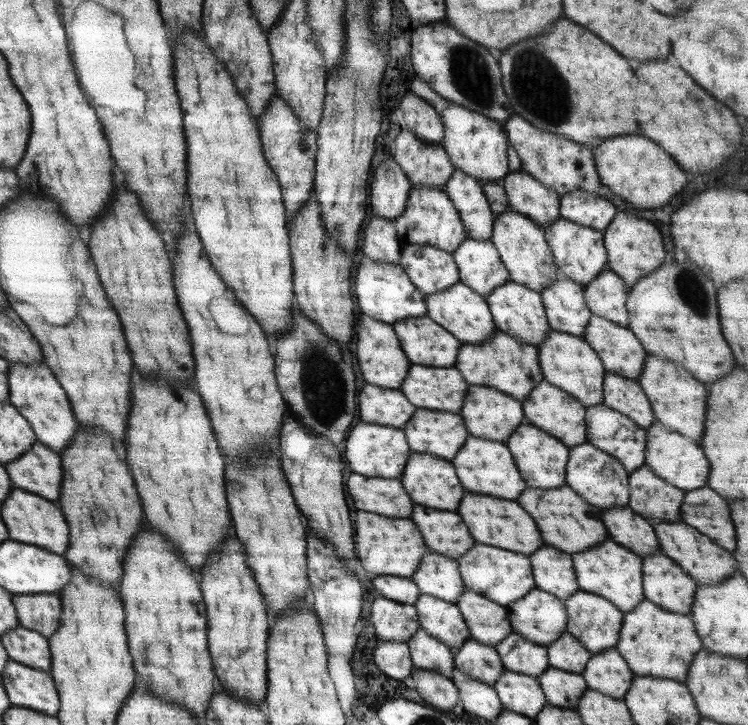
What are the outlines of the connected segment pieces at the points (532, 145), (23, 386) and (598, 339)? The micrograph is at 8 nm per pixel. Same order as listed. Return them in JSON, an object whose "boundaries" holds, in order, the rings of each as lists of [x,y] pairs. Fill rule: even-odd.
{"boundaries":[[[[513,116],[508,118],[502,129],[507,140],[511,143],[522,164],[522,171],[531,178],[539,181],[545,188],[555,191],[559,196],[569,194],[572,190],[596,193],[599,188],[599,178],[595,174],[591,152],[585,150],[581,144],[575,144],[571,140],[563,140],[562,136],[541,132],[527,124],[523,118]]],[[[21,362],[9,363],[7,392],[9,405],[12,405],[29,424],[36,442],[61,455],[71,444],[78,425],[65,392],[44,362],[31,365],[23,365]]],[[[590,315],[582,338],[595,351],[606,374],[637,381],[645,352],[629,328]]]]}

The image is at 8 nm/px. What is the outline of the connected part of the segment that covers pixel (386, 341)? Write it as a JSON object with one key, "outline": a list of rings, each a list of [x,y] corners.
{"outline":[[[358,314],[358,319],[355,324],[354,339],[357,340],[355,354],[357,366],[365,383],[379,388],[399,390],[411,365],[401,350],[399,341],[395,338],[395,331],[389,324],[373,320],[364,314]]]}

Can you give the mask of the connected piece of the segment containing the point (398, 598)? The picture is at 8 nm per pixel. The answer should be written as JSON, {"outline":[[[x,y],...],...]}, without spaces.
{"outline":[[[383,575],[373,576],[371,581],[378,596],[397,603],[414,605],[420,595],[419,589],[410,578]]]}

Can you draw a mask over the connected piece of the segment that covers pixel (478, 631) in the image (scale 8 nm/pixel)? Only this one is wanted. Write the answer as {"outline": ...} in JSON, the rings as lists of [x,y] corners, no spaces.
{"outline":[[[465,589],[455,606],[463,617],[470,639],[479,644],[494,647],[512,634],[506,607],[499,606],[472,590]]]}

